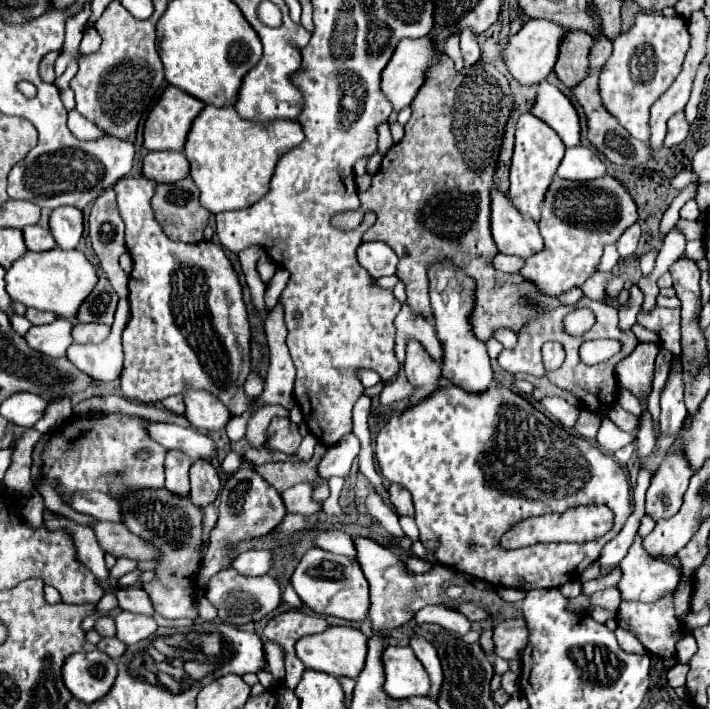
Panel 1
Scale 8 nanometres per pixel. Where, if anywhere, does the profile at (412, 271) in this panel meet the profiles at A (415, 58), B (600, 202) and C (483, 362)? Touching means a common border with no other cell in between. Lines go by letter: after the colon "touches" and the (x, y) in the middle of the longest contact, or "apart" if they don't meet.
A: touches (427, 76)
B: touches (536, 285)
C: touches (475, 293)

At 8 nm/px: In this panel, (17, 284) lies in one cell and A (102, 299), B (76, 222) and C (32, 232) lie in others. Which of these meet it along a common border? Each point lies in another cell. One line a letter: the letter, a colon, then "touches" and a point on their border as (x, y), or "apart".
A: touches (88, 296)
B: touches (67, 249)
C: touches (42, 251)

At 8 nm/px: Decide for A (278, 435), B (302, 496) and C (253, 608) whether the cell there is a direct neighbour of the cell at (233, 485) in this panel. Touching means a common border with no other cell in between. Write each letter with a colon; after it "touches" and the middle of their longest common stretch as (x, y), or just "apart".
A: apart
B: touches (284, 503)
C: touches (215, 574)

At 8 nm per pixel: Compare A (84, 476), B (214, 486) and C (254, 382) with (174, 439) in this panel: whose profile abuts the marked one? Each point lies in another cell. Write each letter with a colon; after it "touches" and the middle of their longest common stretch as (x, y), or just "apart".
A: touches (152, 438)
B: touches (202, 458)
C: apart

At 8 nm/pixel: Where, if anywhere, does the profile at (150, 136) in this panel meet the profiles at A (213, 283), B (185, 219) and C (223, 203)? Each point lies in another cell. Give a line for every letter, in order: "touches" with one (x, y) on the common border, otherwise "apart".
A: apart
B: apart
C: touches (190, 128)

